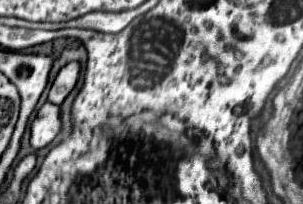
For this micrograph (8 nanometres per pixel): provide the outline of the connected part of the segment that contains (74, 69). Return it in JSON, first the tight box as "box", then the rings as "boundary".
{"box":[49,62,81,104],"boundary":[[[69,62],[67,66],[63,66],[59,70],[59,74],[57,74],[57,78],[49,90],[49,102],[61,104],[67,98],[67,94],[75,88],[75,84],[79,80],[79,70],[81,70],[79,62]]]}

